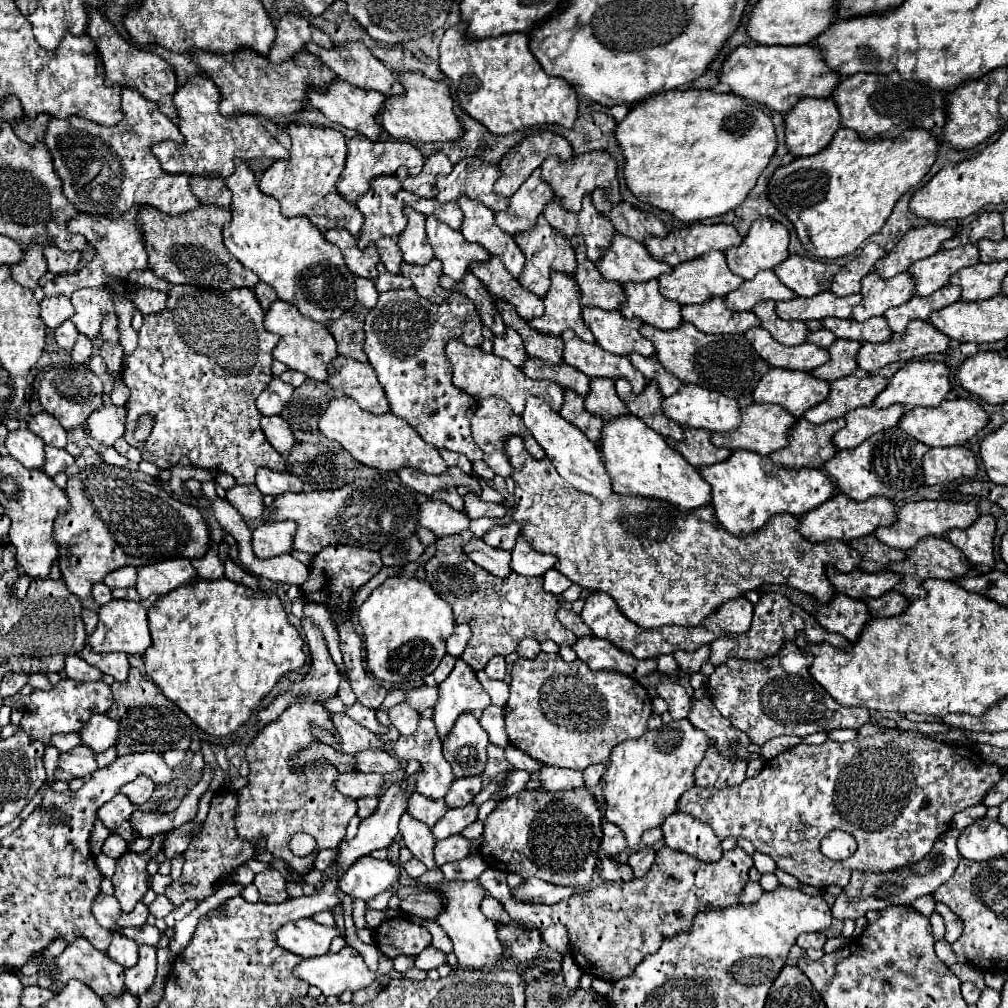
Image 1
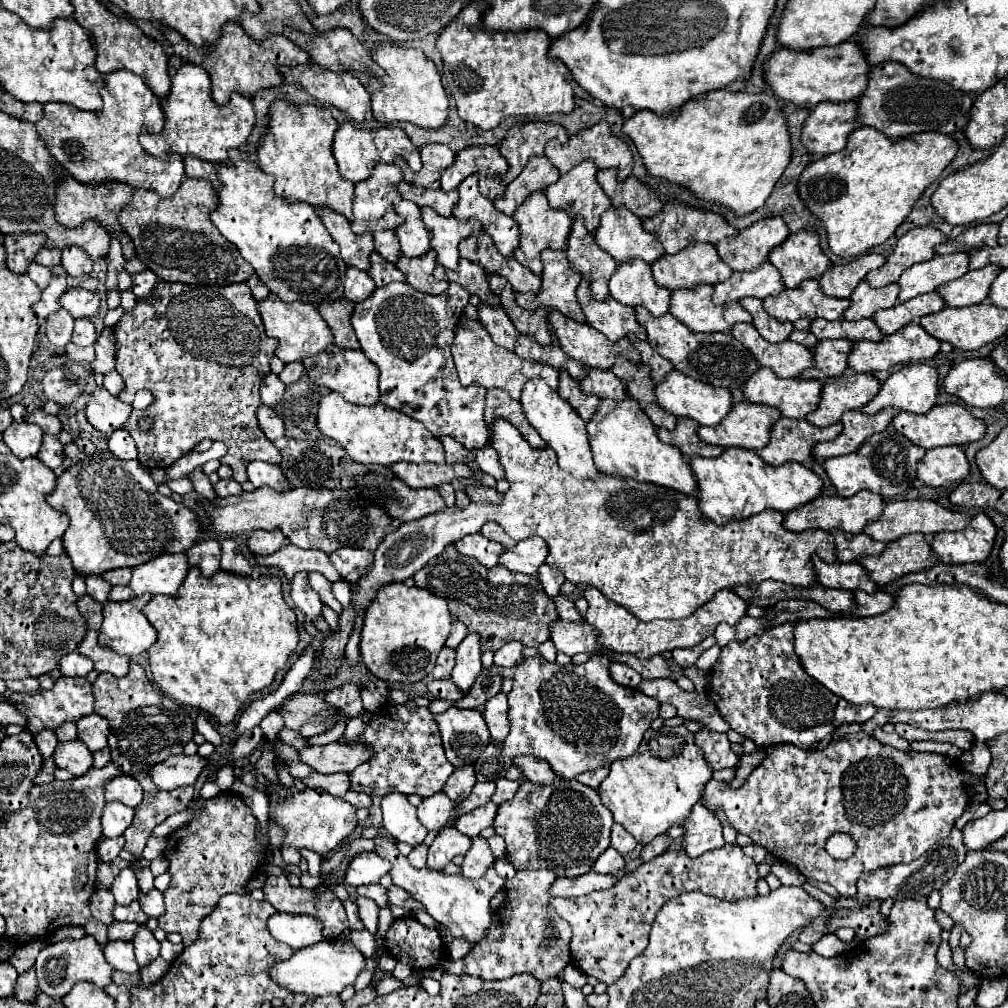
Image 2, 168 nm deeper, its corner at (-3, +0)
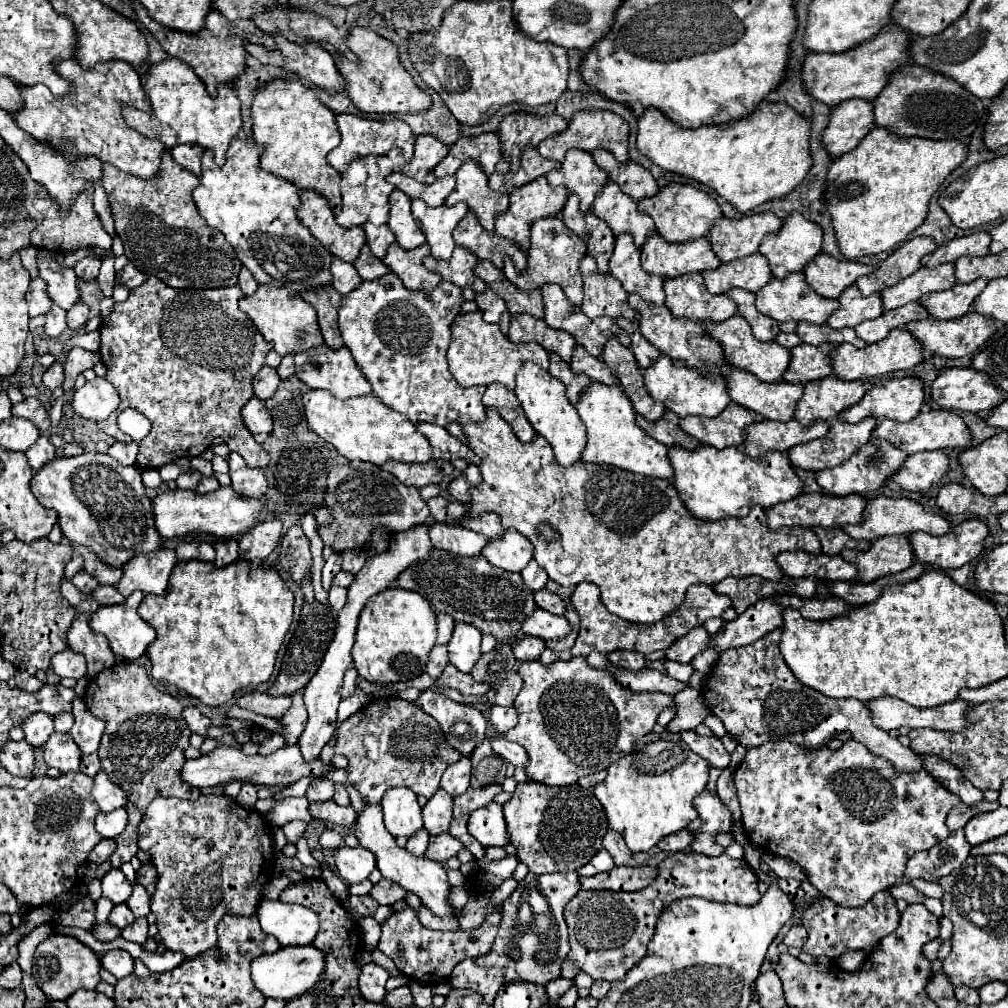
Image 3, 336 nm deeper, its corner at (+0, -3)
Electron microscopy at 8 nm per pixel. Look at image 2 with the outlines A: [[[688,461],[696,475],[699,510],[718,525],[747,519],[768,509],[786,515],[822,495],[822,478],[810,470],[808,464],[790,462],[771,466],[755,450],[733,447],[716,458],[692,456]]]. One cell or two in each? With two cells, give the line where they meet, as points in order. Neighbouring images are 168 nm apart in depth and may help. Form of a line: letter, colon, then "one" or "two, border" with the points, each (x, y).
A: one

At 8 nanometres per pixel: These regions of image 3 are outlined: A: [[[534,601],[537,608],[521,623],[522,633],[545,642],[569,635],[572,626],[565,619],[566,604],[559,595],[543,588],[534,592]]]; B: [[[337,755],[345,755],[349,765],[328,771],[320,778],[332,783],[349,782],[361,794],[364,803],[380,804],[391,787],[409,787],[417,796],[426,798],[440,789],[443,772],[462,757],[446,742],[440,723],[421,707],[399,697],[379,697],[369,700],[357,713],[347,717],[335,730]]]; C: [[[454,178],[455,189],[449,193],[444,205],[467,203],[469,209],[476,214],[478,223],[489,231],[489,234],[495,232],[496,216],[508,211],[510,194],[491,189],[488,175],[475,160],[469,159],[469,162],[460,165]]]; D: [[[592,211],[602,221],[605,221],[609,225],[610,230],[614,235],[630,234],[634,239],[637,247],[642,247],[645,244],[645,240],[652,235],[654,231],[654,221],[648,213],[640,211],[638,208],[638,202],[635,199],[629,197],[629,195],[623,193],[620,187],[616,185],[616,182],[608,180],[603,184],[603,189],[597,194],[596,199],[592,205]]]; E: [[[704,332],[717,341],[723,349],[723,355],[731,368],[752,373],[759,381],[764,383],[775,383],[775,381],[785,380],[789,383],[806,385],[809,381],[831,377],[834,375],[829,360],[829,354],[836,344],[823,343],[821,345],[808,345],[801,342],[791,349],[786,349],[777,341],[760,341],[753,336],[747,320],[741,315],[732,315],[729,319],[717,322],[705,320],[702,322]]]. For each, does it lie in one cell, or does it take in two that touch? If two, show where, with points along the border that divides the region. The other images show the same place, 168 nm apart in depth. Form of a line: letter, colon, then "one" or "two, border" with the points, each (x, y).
A: two, border (537, 608), (540, 607), (563, 616)
B: one
C: one
D: one
E: two, border (790, 349), (788, 365), (782, 374), (782, 379)

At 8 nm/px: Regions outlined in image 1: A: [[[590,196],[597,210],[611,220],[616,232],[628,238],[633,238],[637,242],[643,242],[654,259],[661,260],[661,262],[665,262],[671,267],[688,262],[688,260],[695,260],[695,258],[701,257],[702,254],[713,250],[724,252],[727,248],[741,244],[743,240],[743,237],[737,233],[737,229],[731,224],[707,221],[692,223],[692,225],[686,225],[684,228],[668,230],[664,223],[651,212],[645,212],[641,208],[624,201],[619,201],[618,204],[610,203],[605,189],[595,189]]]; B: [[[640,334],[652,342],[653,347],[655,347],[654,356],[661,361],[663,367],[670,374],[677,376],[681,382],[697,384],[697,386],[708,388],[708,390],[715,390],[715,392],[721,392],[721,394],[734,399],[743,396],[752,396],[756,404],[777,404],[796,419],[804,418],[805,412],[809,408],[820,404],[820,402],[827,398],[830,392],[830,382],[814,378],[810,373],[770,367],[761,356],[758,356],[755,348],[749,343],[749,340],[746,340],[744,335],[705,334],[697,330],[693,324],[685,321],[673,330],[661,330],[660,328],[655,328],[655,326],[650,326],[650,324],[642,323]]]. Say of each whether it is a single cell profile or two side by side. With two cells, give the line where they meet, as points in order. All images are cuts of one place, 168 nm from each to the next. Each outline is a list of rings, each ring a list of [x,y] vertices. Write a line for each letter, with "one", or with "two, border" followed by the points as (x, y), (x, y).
A: two, border (669, 230), (663, 237), (648, 235), (643, 242)
B: two, border (769, 366), (757, 381), (752, 395)

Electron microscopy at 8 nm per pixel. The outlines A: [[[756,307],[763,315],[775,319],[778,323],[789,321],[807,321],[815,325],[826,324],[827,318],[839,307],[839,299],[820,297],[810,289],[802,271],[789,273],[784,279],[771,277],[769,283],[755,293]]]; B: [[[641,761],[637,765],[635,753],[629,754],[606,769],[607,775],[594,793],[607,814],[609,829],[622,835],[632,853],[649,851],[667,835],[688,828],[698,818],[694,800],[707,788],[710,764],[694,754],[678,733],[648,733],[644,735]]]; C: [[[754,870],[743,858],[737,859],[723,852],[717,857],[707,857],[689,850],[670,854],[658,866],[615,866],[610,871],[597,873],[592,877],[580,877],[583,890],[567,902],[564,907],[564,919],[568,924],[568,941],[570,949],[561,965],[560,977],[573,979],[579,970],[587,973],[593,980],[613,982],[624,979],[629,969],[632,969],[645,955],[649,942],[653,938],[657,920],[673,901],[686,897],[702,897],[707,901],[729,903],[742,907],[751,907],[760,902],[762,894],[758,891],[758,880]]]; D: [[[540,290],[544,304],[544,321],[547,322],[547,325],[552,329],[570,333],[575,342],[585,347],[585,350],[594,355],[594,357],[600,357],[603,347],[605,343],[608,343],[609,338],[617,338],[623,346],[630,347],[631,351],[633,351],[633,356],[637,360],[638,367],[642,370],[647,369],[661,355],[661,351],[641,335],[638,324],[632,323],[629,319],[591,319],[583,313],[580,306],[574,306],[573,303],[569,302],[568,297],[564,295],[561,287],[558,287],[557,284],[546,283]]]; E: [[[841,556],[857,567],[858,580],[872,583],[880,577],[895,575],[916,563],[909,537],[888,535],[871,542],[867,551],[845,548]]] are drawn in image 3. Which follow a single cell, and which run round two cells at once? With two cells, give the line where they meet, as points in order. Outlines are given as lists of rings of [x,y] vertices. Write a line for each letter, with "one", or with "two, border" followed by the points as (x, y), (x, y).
A: one
B: one
C: two, border (658, 866), (656, 878), (638, 890), (583, 890)
D: two, border (616, 320), (618, 326), (630, 339), (630, 346)
E: one

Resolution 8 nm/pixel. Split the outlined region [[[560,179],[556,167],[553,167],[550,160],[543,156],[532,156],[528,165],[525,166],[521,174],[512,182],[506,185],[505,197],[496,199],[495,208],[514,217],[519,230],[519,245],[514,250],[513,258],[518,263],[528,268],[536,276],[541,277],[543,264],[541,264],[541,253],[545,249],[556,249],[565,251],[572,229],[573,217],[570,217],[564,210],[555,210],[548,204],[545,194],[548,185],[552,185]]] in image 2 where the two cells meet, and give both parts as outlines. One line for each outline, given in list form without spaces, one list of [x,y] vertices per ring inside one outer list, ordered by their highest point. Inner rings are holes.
[[[546,155],[532,156],[521,174],[506,185],[505,197],[496,199],[493,202],[494,206],[502,214],[513,217],[516,208],[524,204],[528,196],[536,192],[545,192],[548,185],[559,179],[558,170],[553,167]]]
[[[536,192],[516,208],[513,214],[514,221],[519,230],[519,245],[514,250],[513,258],[518,263],[528,268],[536,276],[541,277],[543,264],[541,264],[541,253],[545,249],[556,249],[565,251],[572,229],[573,217],[570,217],[564,210],[555,210],[548,204],[545,192]]]

